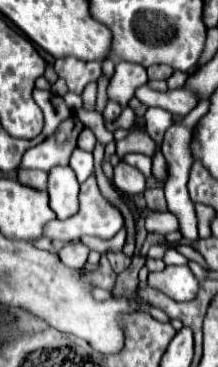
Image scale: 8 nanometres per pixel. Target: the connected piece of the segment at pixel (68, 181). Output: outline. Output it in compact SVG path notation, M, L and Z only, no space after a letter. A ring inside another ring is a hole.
M54 167L54 171L48 173L50 185L50 207L56 213L58 219L68 219L78 213L78 181L70 167Z

